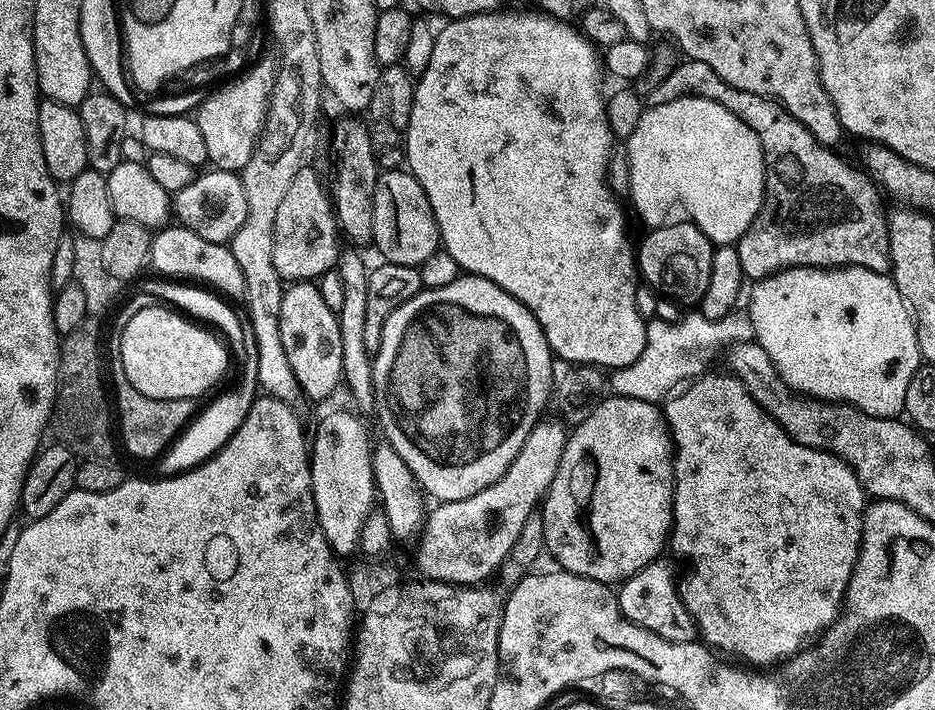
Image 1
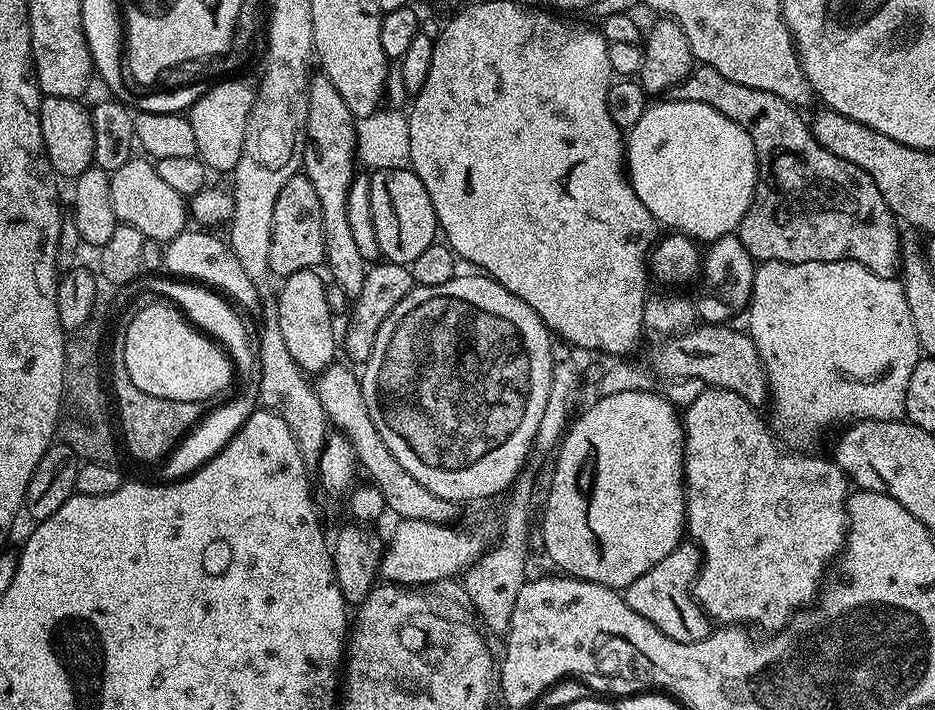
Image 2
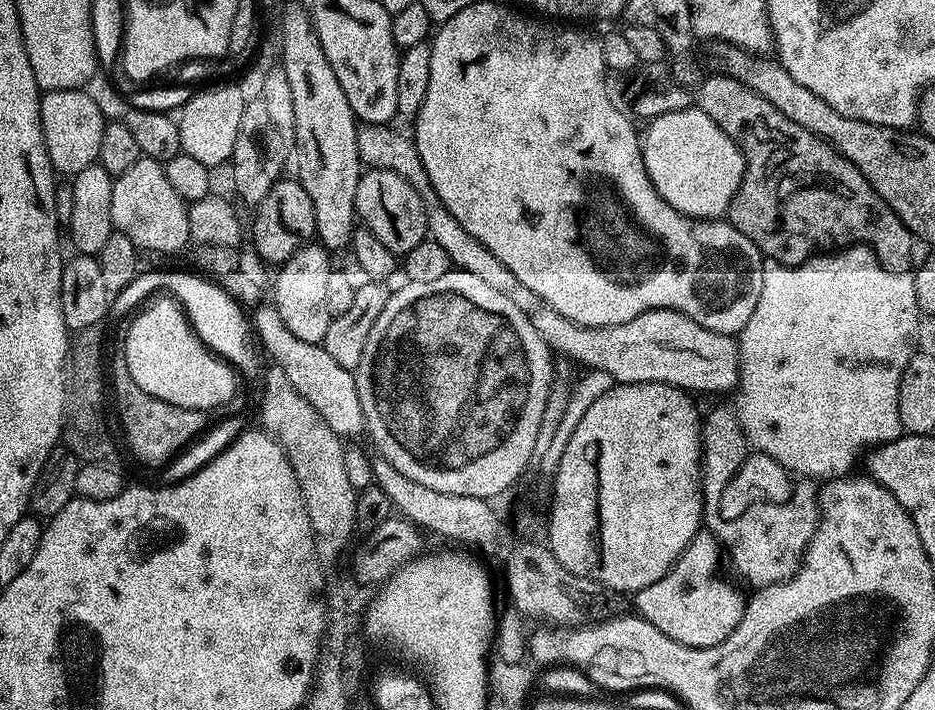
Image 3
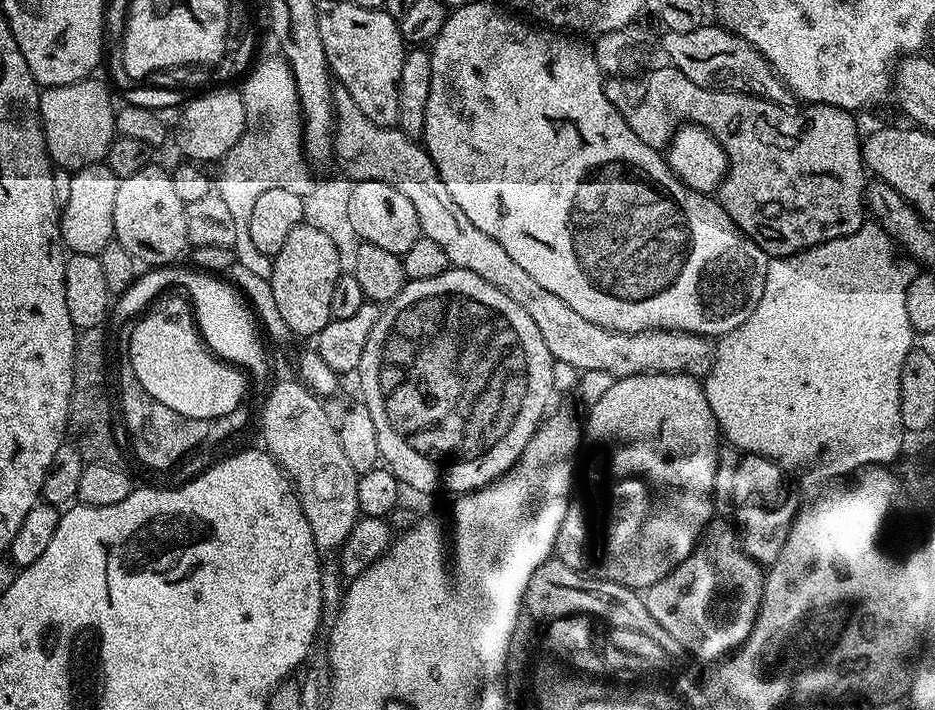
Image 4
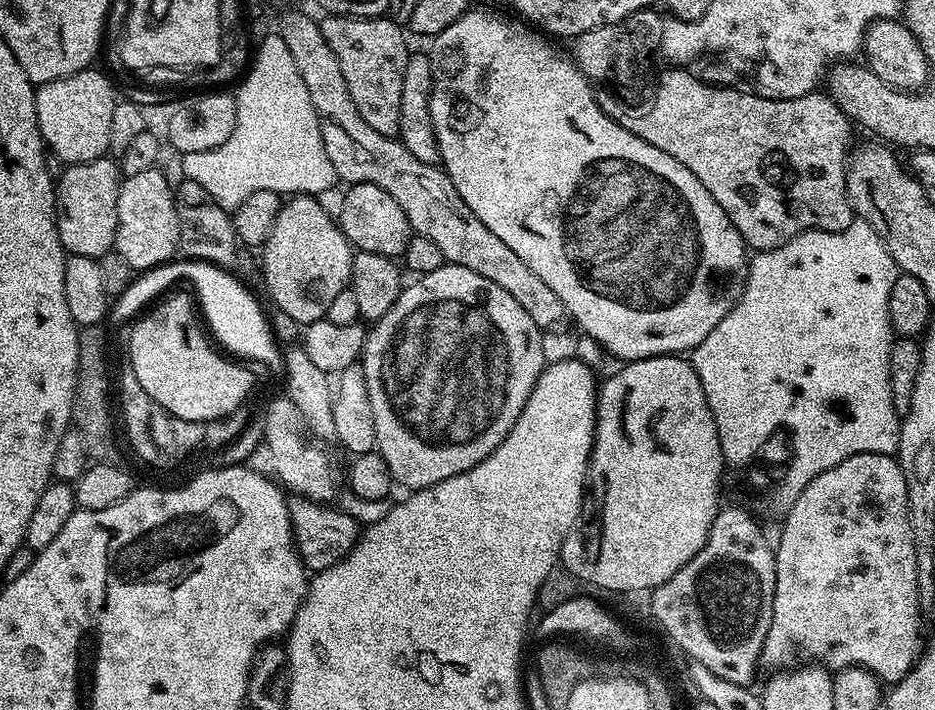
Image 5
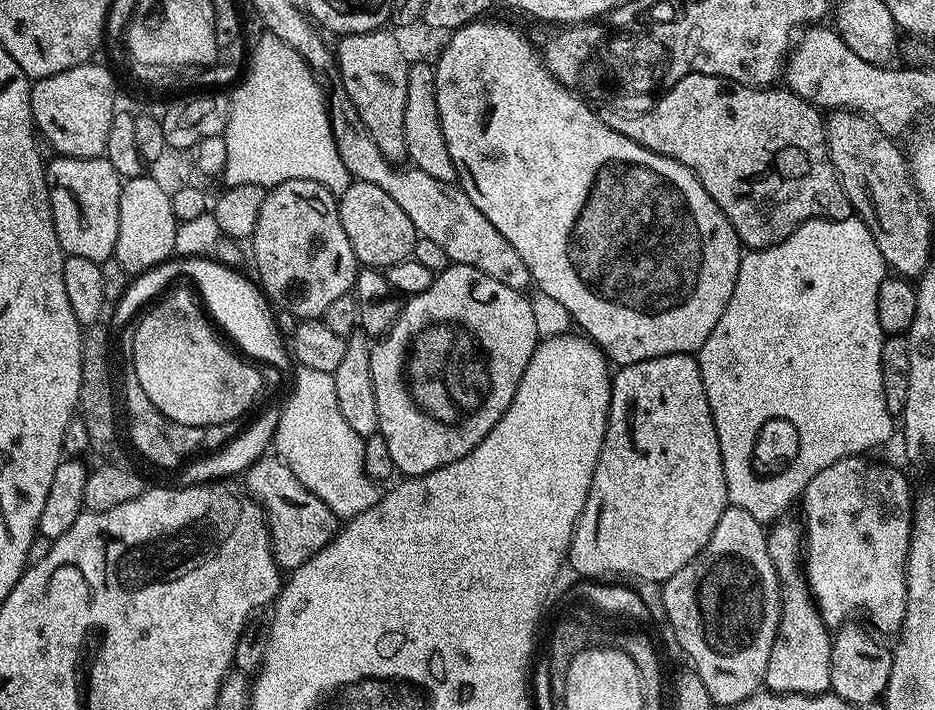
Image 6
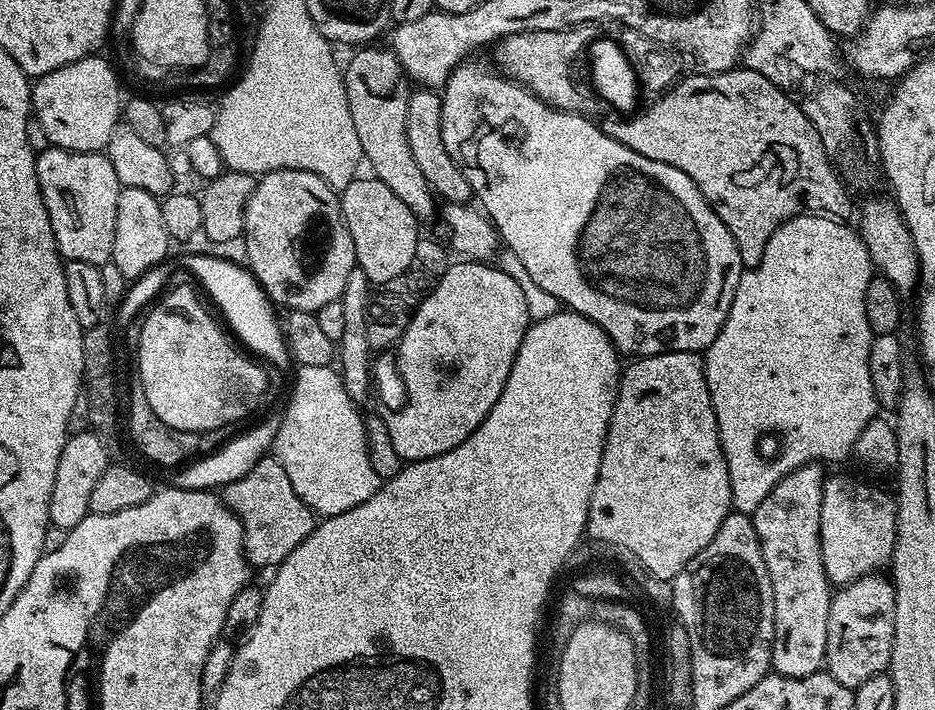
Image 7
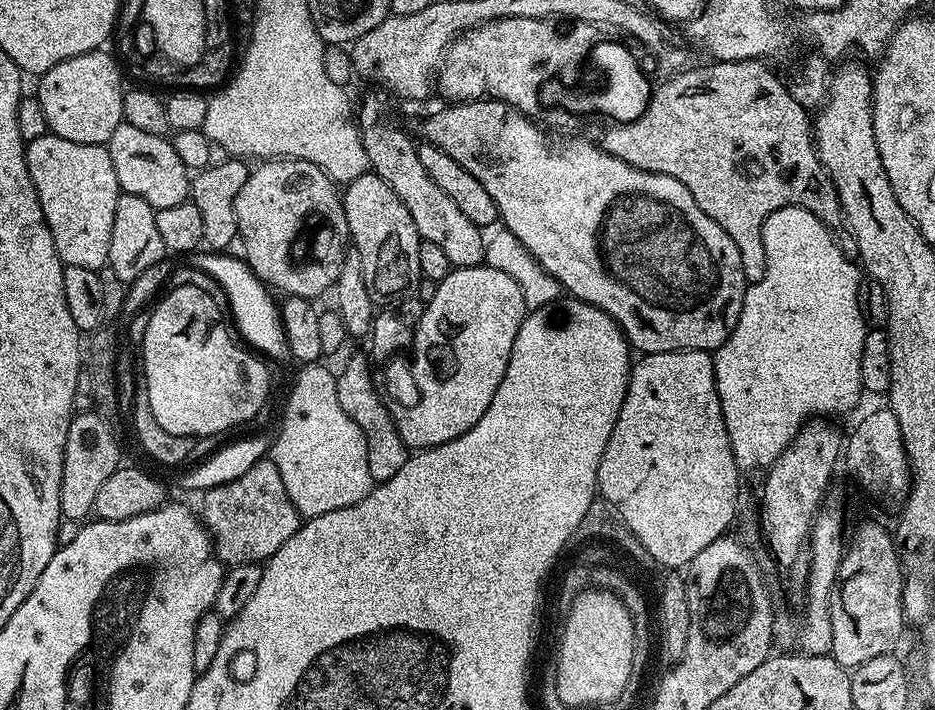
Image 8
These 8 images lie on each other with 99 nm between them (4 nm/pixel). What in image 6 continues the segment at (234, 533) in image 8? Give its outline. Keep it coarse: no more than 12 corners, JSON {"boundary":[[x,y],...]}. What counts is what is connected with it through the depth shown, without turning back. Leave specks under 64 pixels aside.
{"boundary":[[275,454],[242,480],[281,569],[302,566],[338,517]]}

